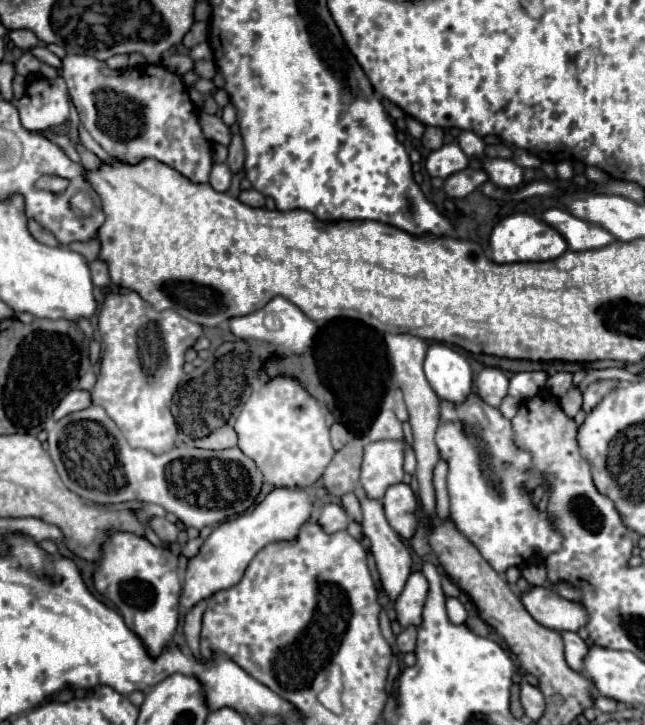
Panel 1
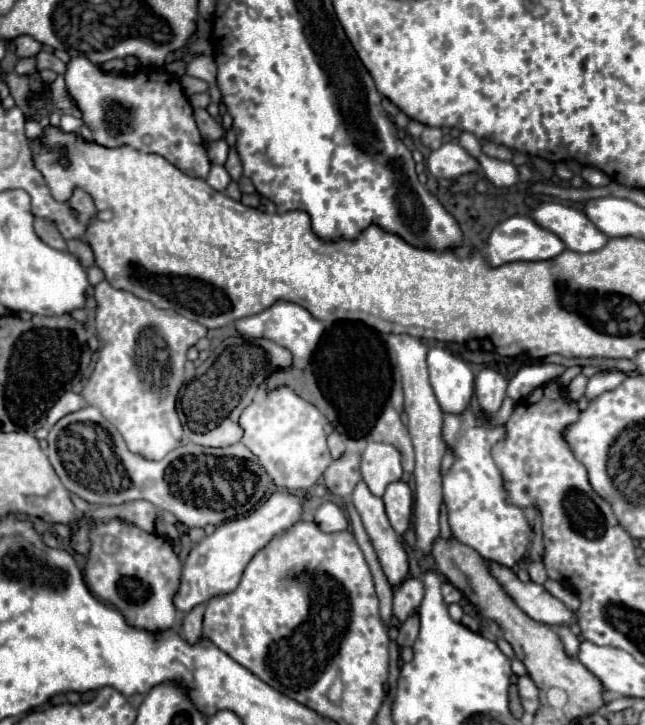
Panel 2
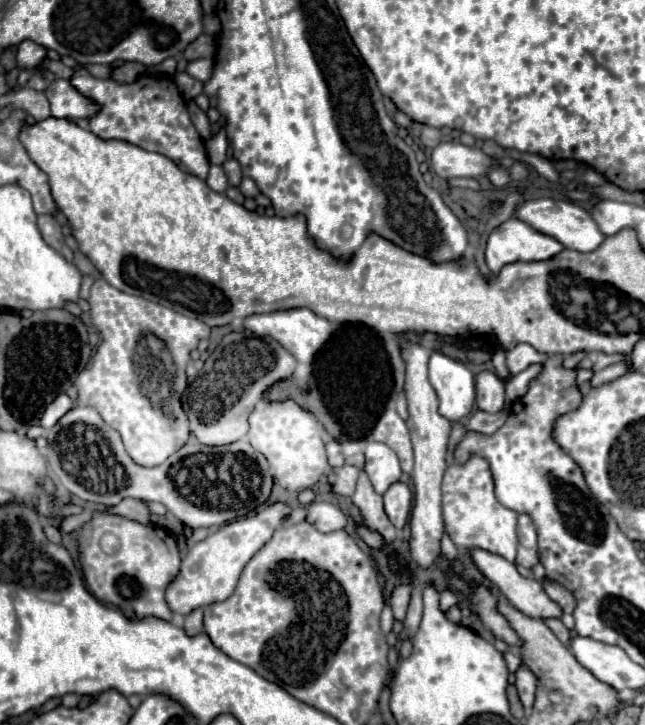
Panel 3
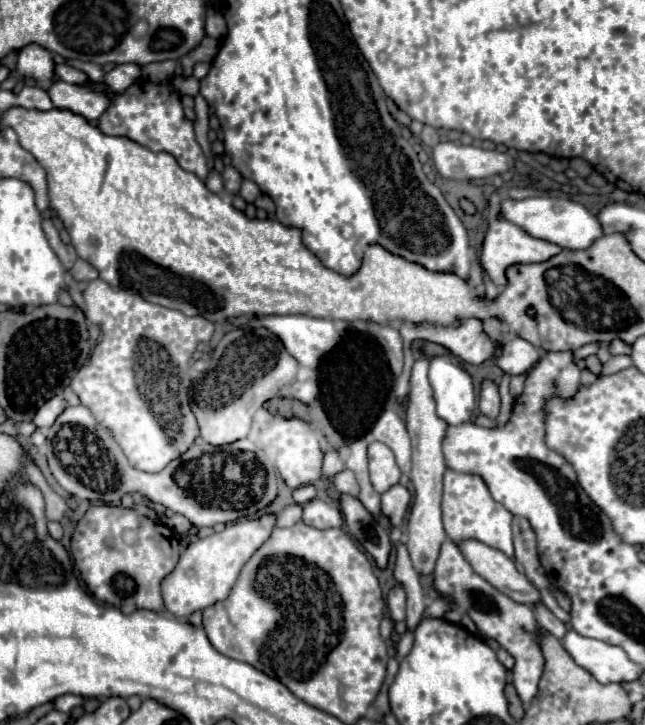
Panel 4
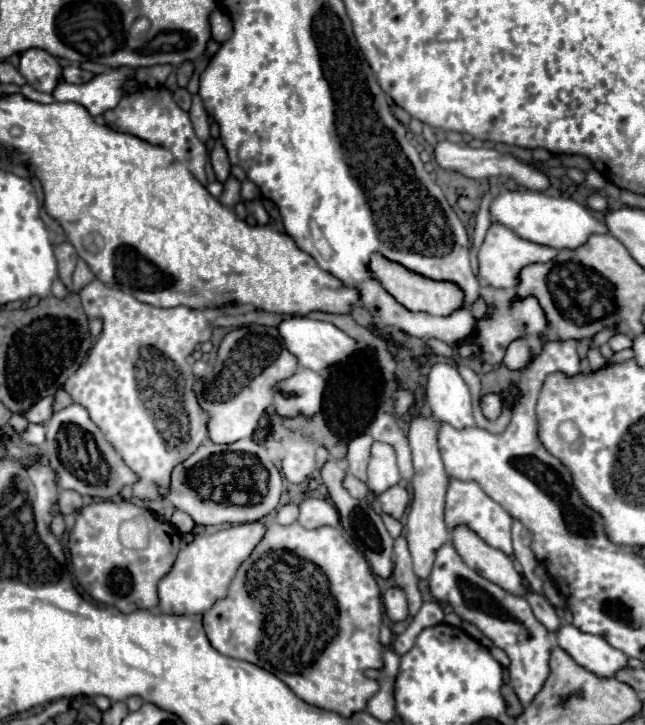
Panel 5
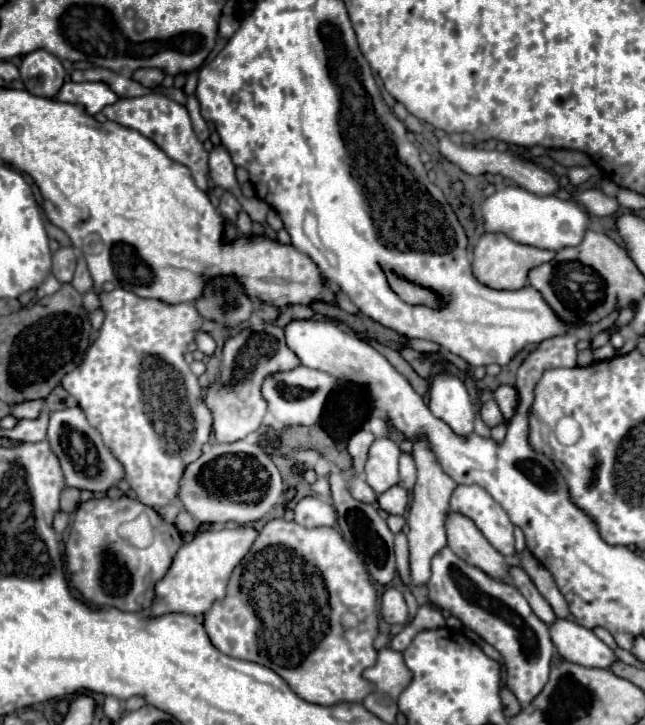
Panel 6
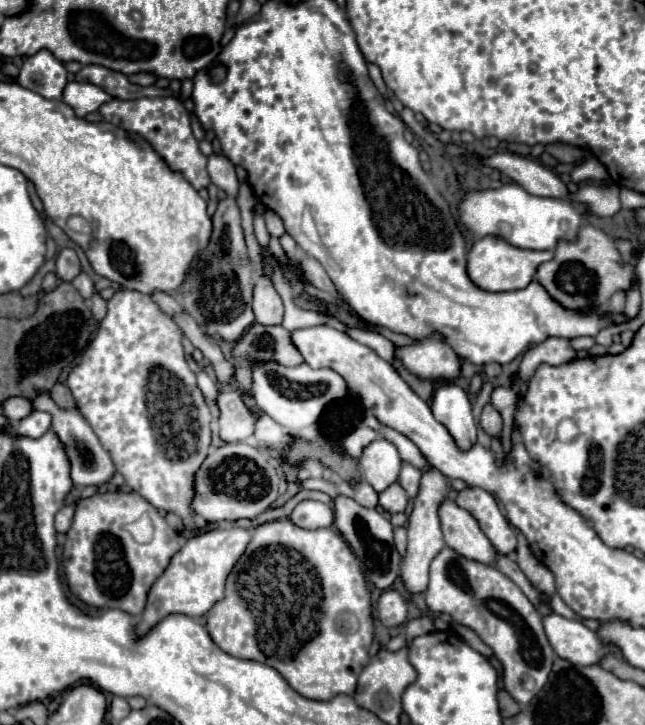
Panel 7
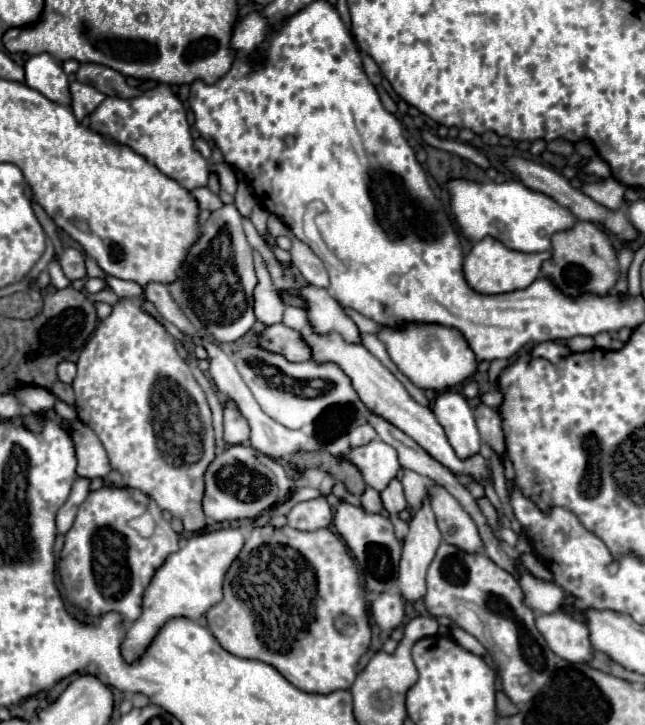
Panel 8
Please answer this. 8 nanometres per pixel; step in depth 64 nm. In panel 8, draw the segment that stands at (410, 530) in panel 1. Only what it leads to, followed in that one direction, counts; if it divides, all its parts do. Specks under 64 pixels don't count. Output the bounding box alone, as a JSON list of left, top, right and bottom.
[380,478,408,516]

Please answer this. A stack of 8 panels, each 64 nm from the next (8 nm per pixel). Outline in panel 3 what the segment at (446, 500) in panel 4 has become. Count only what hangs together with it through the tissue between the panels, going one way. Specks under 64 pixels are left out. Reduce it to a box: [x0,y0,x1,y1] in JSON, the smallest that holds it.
[442,454,518,560]

